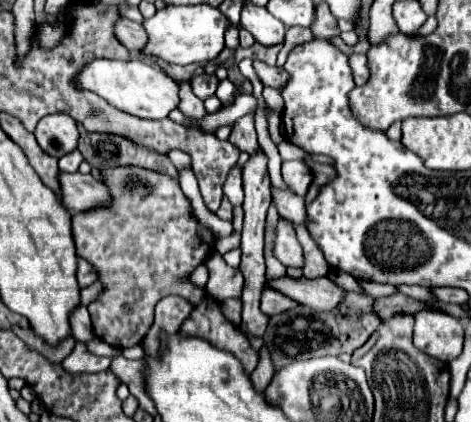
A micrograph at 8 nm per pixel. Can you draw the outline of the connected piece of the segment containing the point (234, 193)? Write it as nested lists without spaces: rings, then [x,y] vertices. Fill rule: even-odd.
[[[235,166],[231,172],[229,172],[229,180],[225,182],[223,186],[223,192],[225,196],[229,198],[231,204],[241,204],[243,202],[243,188],[241,188],[241,168]]]

